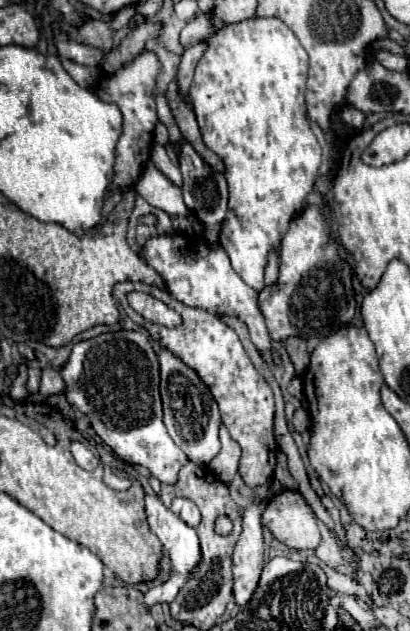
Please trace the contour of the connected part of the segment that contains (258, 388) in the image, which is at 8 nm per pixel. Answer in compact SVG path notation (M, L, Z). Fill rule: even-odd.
M120 282L114 286L114 298L122 304L126 314L136 322L142 324L150 336L166 350L170 350L176 358L180 358L186 366L198 372L202 382L210 388L212 396L216 398L222 414L222 424L228 428L230 436L240 444L242 448L242 458L240 458L240 476L246 482L246 486L264 486L270 484L272 472L276 466L276 452L278 444L274 440L274 398L272 390L266 384L266 380L256 372L254 364L250 362L238 334L226 326L218 316L206 312L206 310L196 310L190 306L184 306L182 302L174 300L168 296L168 292L160 290L158 286L142 284L142 282ZM132 290L142 290L158 300L162 300L168 308L180 312L182 324L176 328L166 328L158 324L150 324L148 320L140 318L126 302L126 294Z

